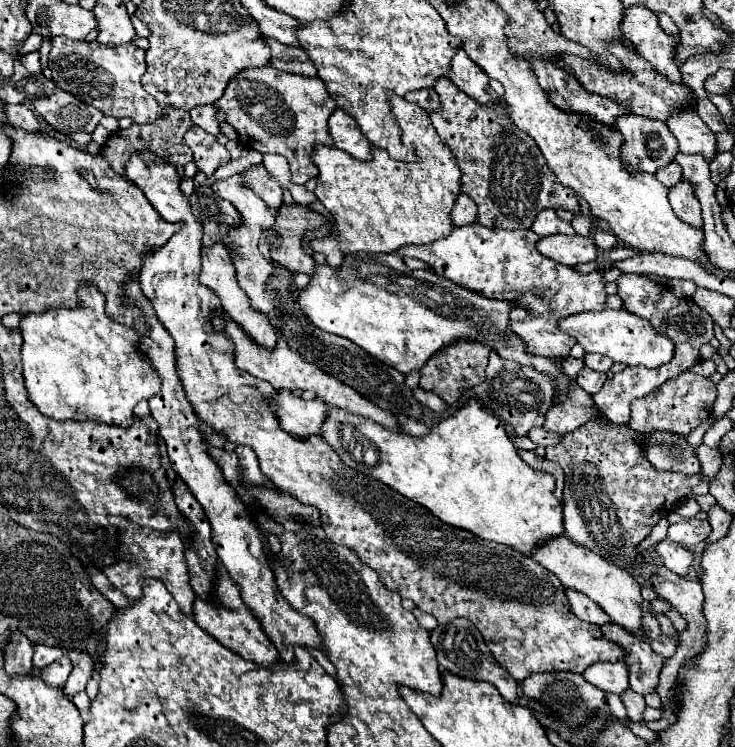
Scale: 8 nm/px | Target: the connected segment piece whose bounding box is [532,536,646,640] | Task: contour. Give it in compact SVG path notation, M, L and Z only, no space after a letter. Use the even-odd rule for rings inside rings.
M566 536L552 538L552 540L548 540L548 544L542 544L540 548L534 548L532 558L536 562L540 562L546 570L554 572L564 588L582 592L584 596L594 600L612 618L614 624L618 624L624 630L632 632L636 638L646 640L646 634L642 630L640 584L636 582L636 578L630 572L626 572L626 570L622 570L622 568L618 568L614 564L608 564L598 554L594 554L594 552L582 548L582 546L576 546Z

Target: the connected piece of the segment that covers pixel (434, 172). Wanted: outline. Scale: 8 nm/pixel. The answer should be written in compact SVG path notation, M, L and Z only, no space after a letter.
M394 94L390 96L390 104L392 104L394 116L400 122L404 146L412 148L418 154L420 162L414 162L414 164L396 162L388 156L388 152L378 150L378 148L374 148L374 152L372 152L374 158L370 162L360 162L354 156L348 156L346 152L342 152L338 148L328 148L328 146L314 148L312 160L320 170L318 186L316 186L314 194L336 220L336 232L328 234L326 238L314 238L310 242L310 246L314 252L322 252L332 268L340 268L344 256L350 252L394 254L396 250L400 250L408 244L430 244L438 238L444 238L454 228L452 220L450 220L450 212L454 208L456 196L460 196L460 180L462 180L462 172L456 164L456 158L452 156L448 144L444 144L444 140L440 140L440 136L432 128L428 112L424 112L416 104L410 104L404 98L398 98Z

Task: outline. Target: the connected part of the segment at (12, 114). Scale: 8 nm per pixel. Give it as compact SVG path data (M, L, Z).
M6 104L8 124L12 128L22 128L26 132L40 132L40 122L26 104Z

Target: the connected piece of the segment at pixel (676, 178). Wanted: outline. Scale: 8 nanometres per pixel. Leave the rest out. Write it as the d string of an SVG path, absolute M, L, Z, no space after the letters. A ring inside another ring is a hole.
M670 162L666 168L662 168L660 172L656 172L656 178L660 182L664 182L664 186L672 188L676 186L680 180L682 180L682 172L680 172L680 166L676 162Z

